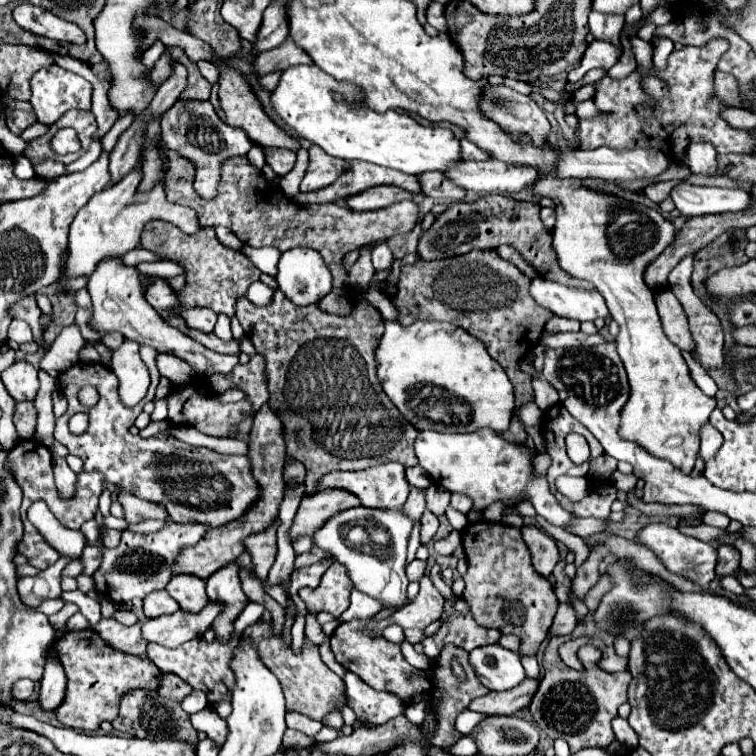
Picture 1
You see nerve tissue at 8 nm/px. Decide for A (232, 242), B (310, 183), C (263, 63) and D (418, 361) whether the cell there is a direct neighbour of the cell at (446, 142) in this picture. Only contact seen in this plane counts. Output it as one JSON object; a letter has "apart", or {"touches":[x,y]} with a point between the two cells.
{"A":"apart","B":{"touches":[328,153]},"C":{"touches":[297,64]},"D":"apart"}

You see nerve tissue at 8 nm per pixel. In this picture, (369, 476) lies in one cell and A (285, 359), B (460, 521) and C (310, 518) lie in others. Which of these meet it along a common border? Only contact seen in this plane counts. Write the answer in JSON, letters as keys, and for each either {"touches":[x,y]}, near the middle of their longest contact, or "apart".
{"A":{"touches":[358,469]},"B":"apart","C":{"touches":[341,489]}}

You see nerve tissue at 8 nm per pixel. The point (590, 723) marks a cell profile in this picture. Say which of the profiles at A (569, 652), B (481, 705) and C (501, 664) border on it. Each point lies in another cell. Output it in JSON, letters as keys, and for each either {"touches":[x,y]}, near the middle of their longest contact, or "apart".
{"A":{"touches":[564,662]},"B":{"touches":[535,692]},"C":"apart"}

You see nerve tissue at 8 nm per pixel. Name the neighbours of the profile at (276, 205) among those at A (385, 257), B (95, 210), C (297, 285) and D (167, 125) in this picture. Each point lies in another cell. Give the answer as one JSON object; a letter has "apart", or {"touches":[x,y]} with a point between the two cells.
{"A":{"touches":[378,242]},"B":{"touches":[183,205]},"C":{"touches":[320,256]},"D":{"touches":[194,173]}}

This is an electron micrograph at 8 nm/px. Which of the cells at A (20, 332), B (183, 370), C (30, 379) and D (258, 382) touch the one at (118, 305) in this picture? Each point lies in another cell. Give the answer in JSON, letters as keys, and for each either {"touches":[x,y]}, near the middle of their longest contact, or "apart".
{"A":"apart","B":{"touches":[182,360]},"C":"apart","D":{"touches":[223,374]}}

